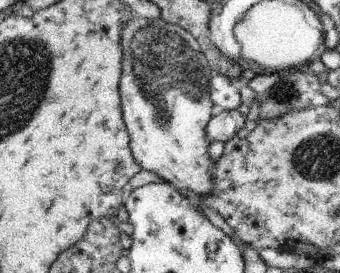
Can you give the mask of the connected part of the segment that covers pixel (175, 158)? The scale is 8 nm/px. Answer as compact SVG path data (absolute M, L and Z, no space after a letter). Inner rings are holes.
M139 16L127 20L121 28L121 76L119 84L121 118L125 125L129 152L140 170L154 173L177 190L188 190L198 197L207 196L213 188L211 172L214 163L207 152L210 141L205 136L205 127L212 117L212 101L206 92L213 75L199 44L189 31L172 23L145 20Z

